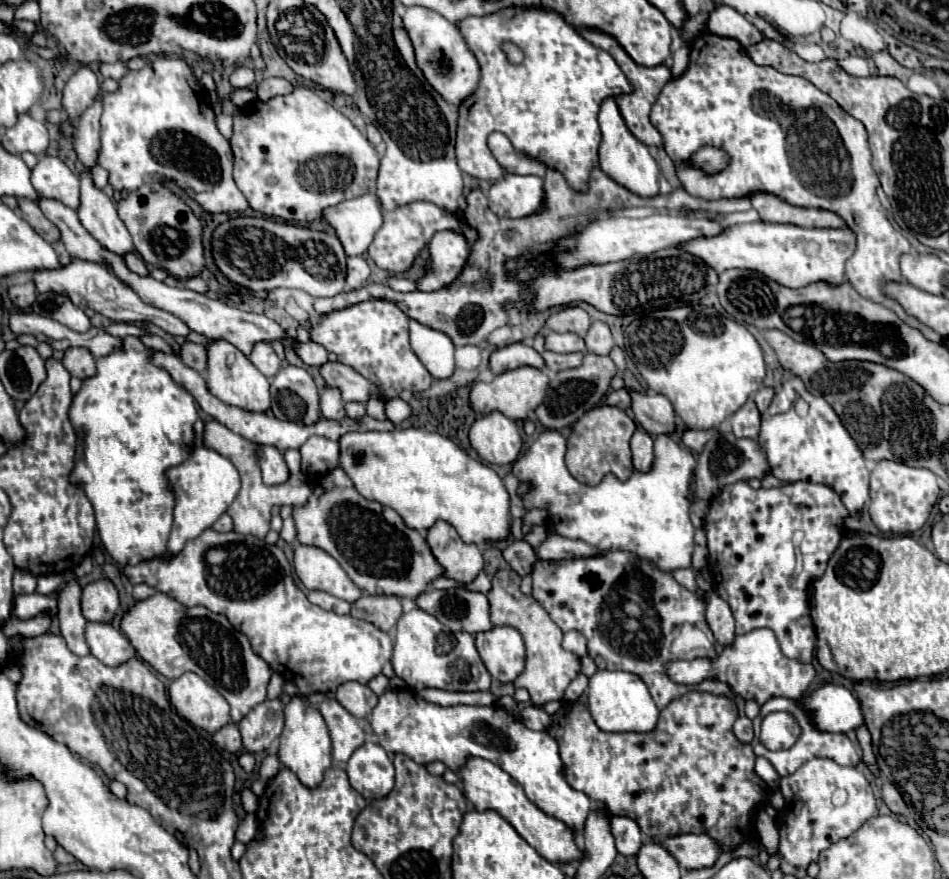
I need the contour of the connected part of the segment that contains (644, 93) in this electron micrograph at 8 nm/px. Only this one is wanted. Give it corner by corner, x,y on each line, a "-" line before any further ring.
581,28
579,34
583,34
583,38
589,40
591,44
595,44
595,46
603,48
605,52
609,52
609,54
615,58
615,62
619,64
619,68
625,72
629,84
633,86
633,92
631,92
631,94
623,94
623,96
617,96
617,98
615,98
615,102
617,102
617,106
619,106
619,112
621,112
621,116
623,116
627,128
631,130
631,134
633,134
637,140
641,140
643,144
647,144
647,146
663,146
663,138
661,138
661,134
657,132
657,128
651,124
651,120
649,120
649,112
651,112
651,106
653,106
653,102
657,100
661,88
671,80
671,72
669,72
669,68
665,68
665,66
645,68
645,66
635,64
633,58
623,50
623,46
621,46
613,36
605,34
605,32
591,30
591,28

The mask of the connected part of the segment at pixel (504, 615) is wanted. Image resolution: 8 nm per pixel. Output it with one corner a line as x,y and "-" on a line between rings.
499,570
493,576
493,588
487,594
491,602
491,622
493,626
511,626
519,630
523,636
523,642
527,646
527,664
523,674
513,682
515,688
525,688
531,696
531,702
535,706
543,706
551,700
561,700
565,688
577,678
579,674
579,658
571,652
565,652
561,646
563,632
555,622
551,622
549,614
535,602
535,598
525,596
519,590
521,578
513,570

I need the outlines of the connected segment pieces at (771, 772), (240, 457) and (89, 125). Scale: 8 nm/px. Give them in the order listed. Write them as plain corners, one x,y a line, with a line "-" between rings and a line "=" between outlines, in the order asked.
757,758
755,772
767,782
769,788
773,788
773,790
779,788
779,774
777,774
777,770
771,766
771,762
767,758
=
217,420
205,422
203,446
209,448
209,450
219,452
227,460
231,460
233,466
237,468
239,476
241,476
241,490
239,490
237,498
233,500
233,504
227,508
227,514
231,514
231,518
233,518
233,530
239,532
239,534
251,534
255,538
265,538
265,534
269,532
271,508
273,506
285,506
285,504
303,506
313,492
311,482
305,474
291,476
283,486
265,486
261,482
261,470
259,470
259,460
257,460
259,444
255,444
251,440
245,440
245,438
239,438
235,432
227,430
227,426
219,424
=
101,92
95,104
79,120
79,130
75,136
75,152
87,168
95,166
99,156
99,116
101,116

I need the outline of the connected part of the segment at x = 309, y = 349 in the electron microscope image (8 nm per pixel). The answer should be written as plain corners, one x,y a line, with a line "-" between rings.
297,342
295,346
299,358
305,362
305,364
311,364
311,366
321,366
323,362
327,362
327,350
315,342
307,342
307,344
301,344

